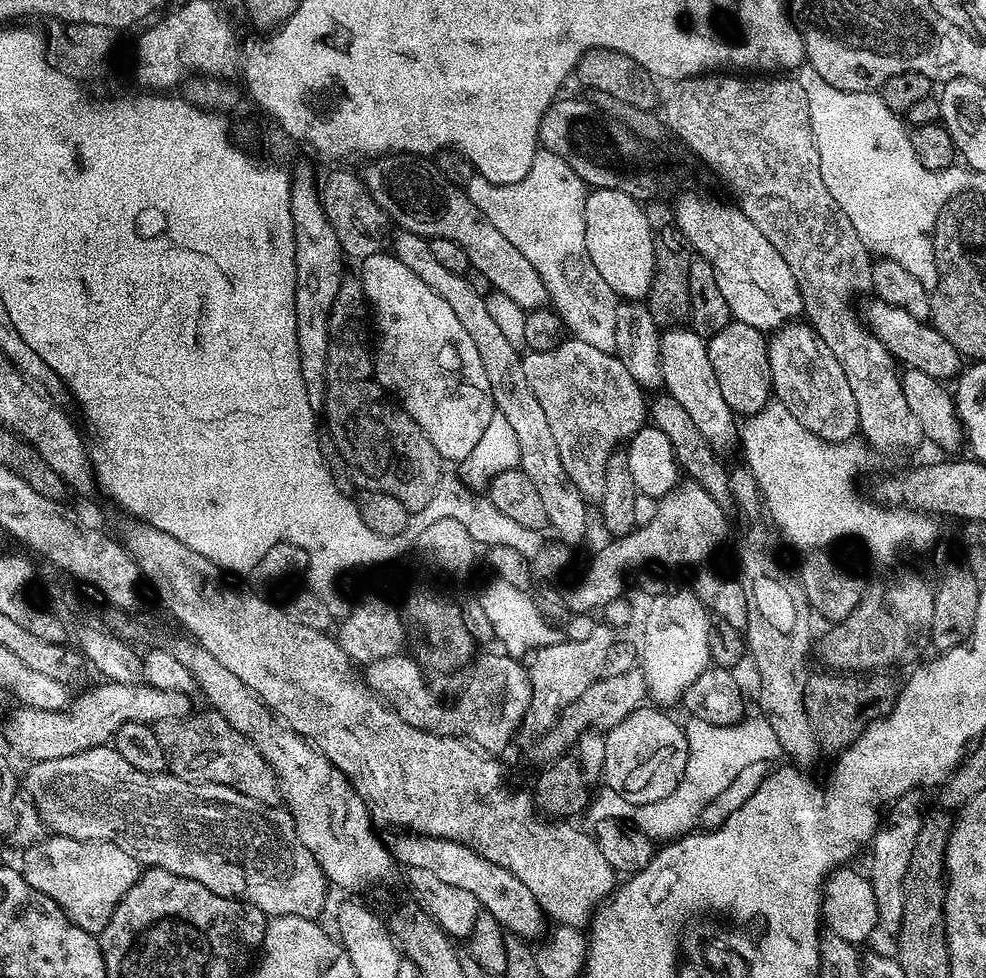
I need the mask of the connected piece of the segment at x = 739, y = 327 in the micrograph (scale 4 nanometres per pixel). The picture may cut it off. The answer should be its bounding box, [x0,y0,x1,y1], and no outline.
[708,319,773,418]

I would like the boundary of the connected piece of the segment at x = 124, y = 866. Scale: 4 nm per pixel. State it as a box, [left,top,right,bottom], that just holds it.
[22,834,142,934]

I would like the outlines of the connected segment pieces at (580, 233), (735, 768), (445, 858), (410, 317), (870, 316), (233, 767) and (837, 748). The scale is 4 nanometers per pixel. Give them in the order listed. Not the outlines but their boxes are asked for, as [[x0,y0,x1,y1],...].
[[466,150,618,353],[600,714,781,840],[390,834,546,942],[358,252,494,461],[862,298,962,382],[156,710,278,801],[804,671,894,754]]

